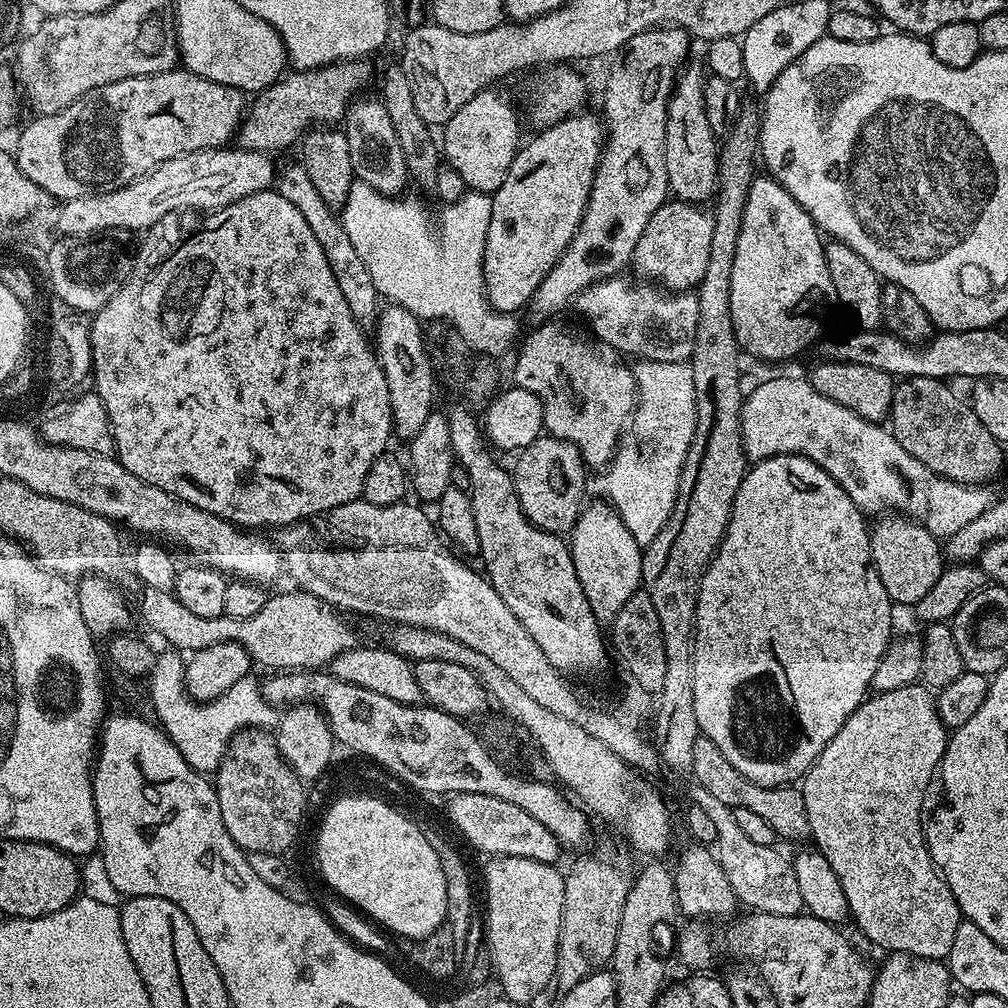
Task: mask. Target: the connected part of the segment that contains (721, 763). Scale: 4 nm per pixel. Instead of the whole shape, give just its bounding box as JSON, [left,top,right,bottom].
[691,758,812,840]

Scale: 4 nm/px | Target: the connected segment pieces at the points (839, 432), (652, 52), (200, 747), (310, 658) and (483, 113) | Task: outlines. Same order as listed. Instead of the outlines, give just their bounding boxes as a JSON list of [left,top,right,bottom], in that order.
[[742,376,994,538],[530,26,691,318],[149,651,277,774],[140,590,357,670],[442,90,522,194]]

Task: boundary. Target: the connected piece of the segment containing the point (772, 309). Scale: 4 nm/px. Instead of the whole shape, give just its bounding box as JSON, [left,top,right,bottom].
[730,174,837,360]

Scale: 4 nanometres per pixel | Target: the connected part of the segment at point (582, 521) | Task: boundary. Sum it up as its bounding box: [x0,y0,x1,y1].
[570,502,643,624]

